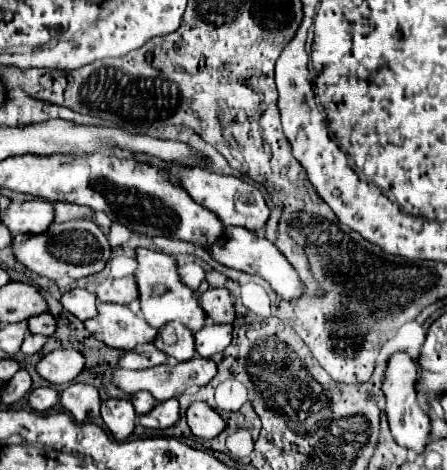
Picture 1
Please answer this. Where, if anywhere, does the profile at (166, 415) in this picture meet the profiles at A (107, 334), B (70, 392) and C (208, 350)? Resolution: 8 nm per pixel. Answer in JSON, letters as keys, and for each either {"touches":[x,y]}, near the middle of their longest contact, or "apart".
{"A":"apart","B":"apart","C":"apart"}

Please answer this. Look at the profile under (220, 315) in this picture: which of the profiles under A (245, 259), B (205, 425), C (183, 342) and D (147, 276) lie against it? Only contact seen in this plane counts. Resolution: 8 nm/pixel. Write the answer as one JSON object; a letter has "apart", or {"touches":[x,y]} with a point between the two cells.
{"A":"apart","B":"apart","C":"apart","D":{"touches":[204,311]}}

